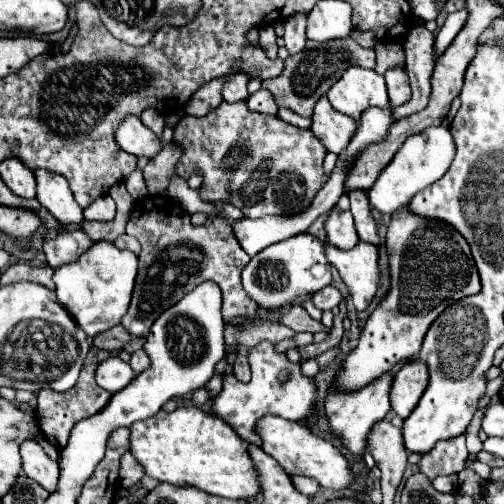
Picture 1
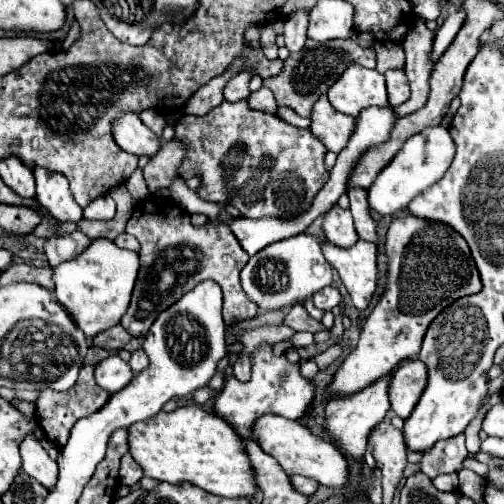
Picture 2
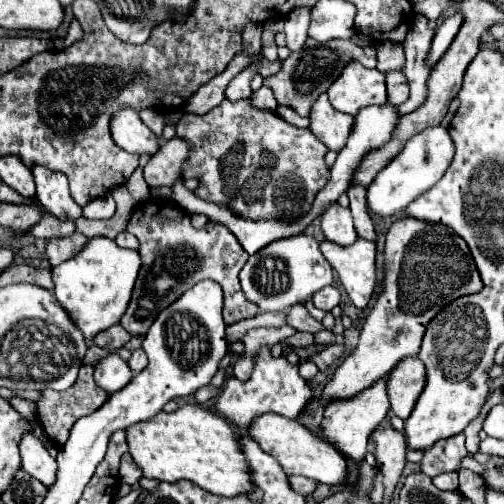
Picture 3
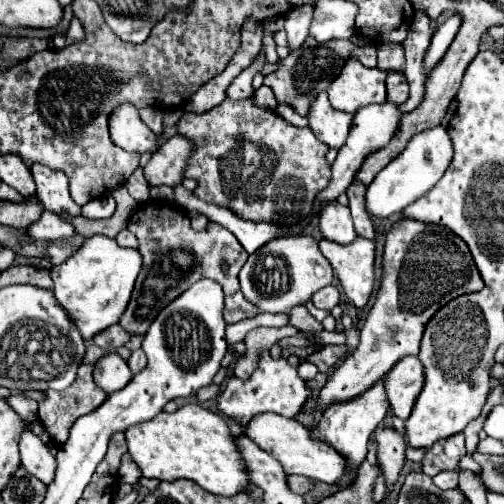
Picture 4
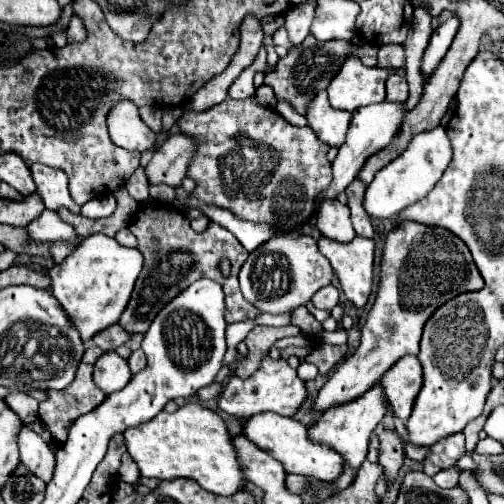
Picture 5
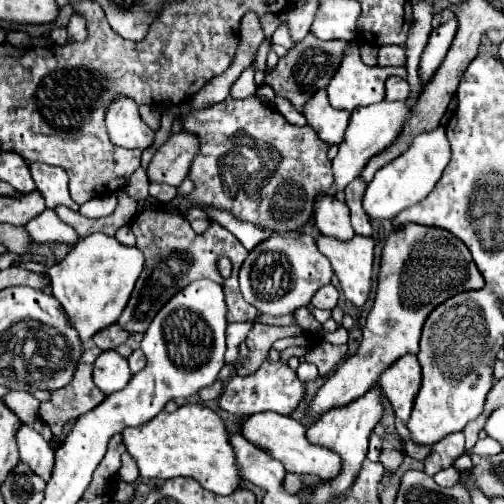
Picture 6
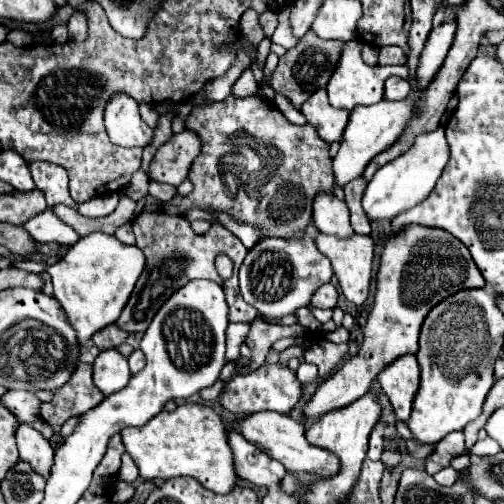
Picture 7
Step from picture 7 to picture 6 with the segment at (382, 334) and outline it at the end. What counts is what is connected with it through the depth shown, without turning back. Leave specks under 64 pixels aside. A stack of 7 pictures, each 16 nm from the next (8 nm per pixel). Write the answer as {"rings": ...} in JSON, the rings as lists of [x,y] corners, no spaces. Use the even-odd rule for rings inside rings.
{"rings":[[[404,224],[400,230],[390,232],[384,246],[384,260],[380,264],[376,300],[362,328],[362,342],[356,354],[348,356],[348,360],[338,366],[338,370],[318,390],[308,412],[322,414],[364,396],[390,364],[404,354],[418,354],[422,324],[436,306],[460,292],[480,290],[482,286],[484,278],[478,272],[470,250],[448,230]]]}

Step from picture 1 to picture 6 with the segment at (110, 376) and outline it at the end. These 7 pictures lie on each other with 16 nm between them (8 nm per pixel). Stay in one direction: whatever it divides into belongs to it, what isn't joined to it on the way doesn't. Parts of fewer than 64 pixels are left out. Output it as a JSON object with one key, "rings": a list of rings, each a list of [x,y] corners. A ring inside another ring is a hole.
{"rings":[[[116,350],[102,352],[94,362],[94,384],[108,396],[116,390],[122,390],[132,378],[126,358],[122,358]]]}

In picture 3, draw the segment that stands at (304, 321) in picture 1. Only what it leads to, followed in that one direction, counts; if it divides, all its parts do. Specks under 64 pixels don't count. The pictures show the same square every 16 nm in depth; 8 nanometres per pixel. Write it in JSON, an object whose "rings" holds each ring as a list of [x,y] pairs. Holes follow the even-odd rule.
{"rings":[[[296,304],[296,306],[292,306],[292,310],[288,310],[286,324],[292,326],[294,330],[298,330],[298,332],[312,332],[312,334],[316,334],[316,332],[324,330],[324,326],[318,320],[308,316],[308,310],[302,304]]]}

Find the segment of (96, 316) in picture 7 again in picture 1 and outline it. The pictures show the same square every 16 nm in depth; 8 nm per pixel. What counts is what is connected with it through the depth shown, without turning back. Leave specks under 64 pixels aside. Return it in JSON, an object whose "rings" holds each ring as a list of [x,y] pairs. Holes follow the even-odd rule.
{"rings":[[[96,242],[80,260],[54,270],[54,284],[58,302],[70,312],[76,324],[90,336],[118,326],[128,312],[134,278],[138,270],[138,258],[128,250],[118,250],[114,244]]]}

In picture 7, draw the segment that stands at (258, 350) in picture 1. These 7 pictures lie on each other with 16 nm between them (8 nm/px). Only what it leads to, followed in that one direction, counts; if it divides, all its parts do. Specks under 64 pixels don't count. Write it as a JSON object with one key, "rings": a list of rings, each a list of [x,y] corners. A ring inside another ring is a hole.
{"rings":[[[264,362],[252,374],[246,374],[246,376],[234,374],[224,386],[220,404],[222,404],[222,408],[226,408],[228,412],[232,412],[236,416],[248,416],[248,414],[264,412],[264,410],[274,410],[278,414],[290,414],[300,398],[302,398],[302,384],[298,382],[296,372],[292,372],[288,366],[284,366],[280,362],[276,362],[276,364]]]}

